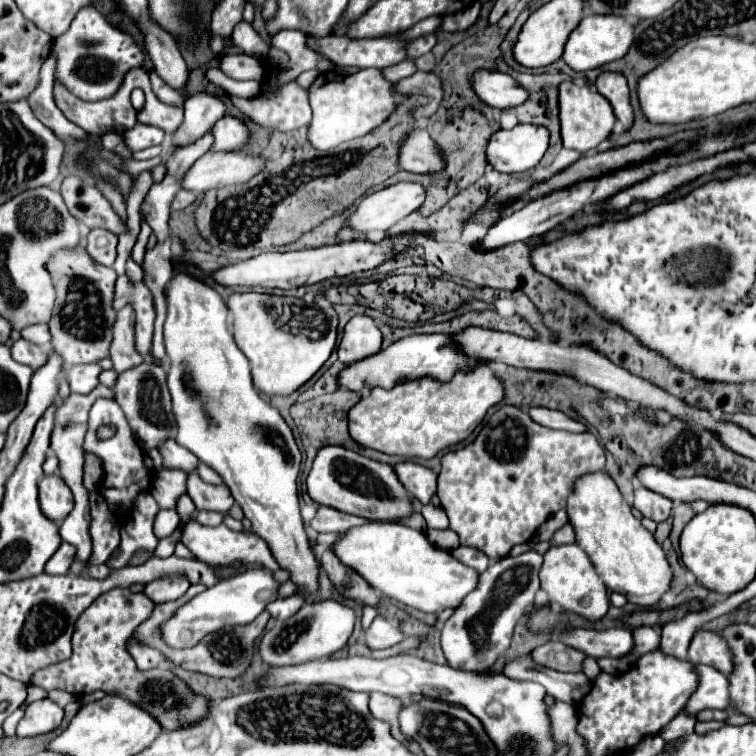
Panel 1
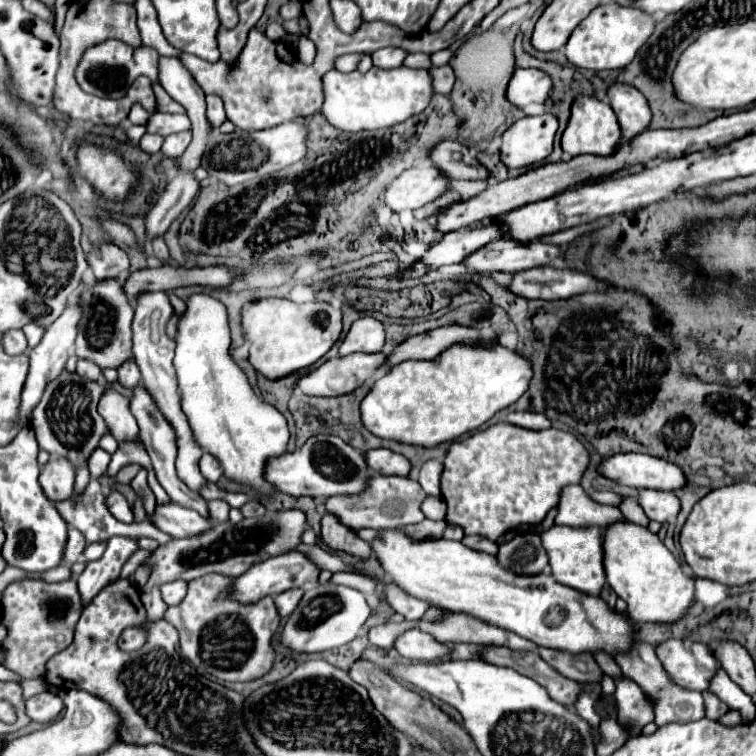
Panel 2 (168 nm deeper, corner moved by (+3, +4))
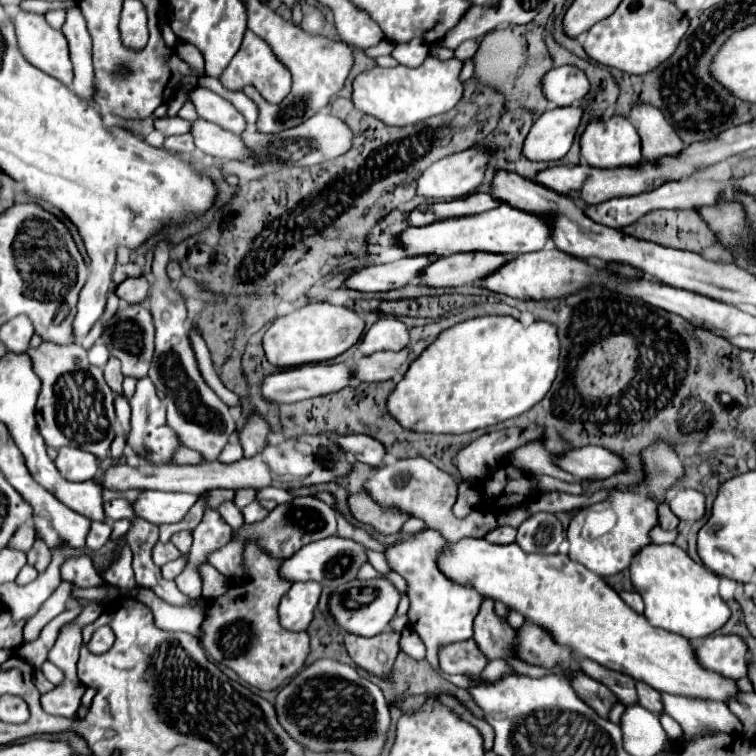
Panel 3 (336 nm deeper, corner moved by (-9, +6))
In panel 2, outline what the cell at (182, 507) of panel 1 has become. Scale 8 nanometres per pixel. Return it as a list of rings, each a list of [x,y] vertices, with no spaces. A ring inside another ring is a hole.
[[[136,390],[134,396],[130,398],[130,410],[134,414],[134,418],[138,420],[138,428],[140,428],[140,438],[150,454],[150,460],[152,460],[152,466],[154,466],[154,472],[156,472],[156,478],[158,482],[162,484],[162,488],[166,490],[166,494],[170,496],[170,500],[182,504],[182,506],[188,506],[192,510],[196,510],[200,516],[204,516],[206,520],[210,520],[210,514],[208,514],[208,502],[192,492],[184,482],[180,482],[180,478],[176,476],[176,470],[174,470],[174,460],[176,460],[176,436],[172,432],[172,426],[164,420],[162,412],[156,408],[152,396],[148,396],[148,392],[144,390]]]

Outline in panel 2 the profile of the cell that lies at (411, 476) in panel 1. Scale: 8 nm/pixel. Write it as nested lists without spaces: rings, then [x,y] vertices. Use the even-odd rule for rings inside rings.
[[[384,448],[368,450],[364,454],[364,460],[368,468],[372,468],[376,474],[400,474],[400,476],[410,474],[410,462],[402,454],[396,454],[392,450]]]

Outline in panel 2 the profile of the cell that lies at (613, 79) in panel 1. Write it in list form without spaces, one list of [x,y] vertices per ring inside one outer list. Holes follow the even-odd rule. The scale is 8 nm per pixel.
[[[612,84],[608,88],[610,106],[618,116],[622,136],[626,142],[632,142],[638,134],[648,130],[648,124],[652,120],[652,112],[648,102],[636,88],[628,84]]]

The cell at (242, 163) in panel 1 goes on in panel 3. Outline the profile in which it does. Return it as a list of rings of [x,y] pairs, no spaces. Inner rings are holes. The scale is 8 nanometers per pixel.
[[[318,112],[306,122],[302,122],[300,126],[294,126],[276,134],[262,134],[258,130],[254,132],[246,130],[240,134],[240,138],[244,138],[246,146],[252,146],[252,150],[256,150],[256,158],[260,158],[260,162],[254,162],[254,166],[278,162],[282,166],[292,168],[292,166],[314,166],[314,164],[320,164],[324,160],[344,154],[352,144],[352,130],[340,118]]]

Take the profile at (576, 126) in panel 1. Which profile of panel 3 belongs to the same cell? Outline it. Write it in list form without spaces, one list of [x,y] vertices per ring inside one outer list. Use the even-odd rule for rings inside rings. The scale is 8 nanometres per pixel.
[[[612,116],[608,120],[592,118],[580,136],[580,156],[596,168],[616,168],[616,166],[634,166],[642,160],[640,136],[632,122],[624,116]]]

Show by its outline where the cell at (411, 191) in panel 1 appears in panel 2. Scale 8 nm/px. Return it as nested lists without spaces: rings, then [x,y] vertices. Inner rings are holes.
[[[410,168],[402,176],[398,176],[386,192],[386,206],[394,212],[416,210],[436,198],[440,198],[450,186],[450,178],[446,178],[438,168]]]

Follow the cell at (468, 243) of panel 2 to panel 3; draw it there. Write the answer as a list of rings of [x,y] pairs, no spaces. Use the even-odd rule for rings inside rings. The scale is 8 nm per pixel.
[[[410,256],[392,264],[366,266],[356,270],[346,280],[346,286],[362,290],[362,292],[384,292],[384,290],[402,288],[414,282],[416,274],[420,274],[420,270],[428,266],[428,262],[432,262],[432,258],[428,256]]]

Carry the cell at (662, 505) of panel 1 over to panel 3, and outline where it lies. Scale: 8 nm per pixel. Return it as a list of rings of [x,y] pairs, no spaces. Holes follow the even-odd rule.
[[[680,490],[670,502],[670,510],[680,518],[680,520],[690,520],[696,522],[704,516],[704,494],[698,490]]]

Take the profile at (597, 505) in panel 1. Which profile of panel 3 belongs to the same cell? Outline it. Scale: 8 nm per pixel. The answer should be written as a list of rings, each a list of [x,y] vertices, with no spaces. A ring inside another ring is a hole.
[[[648,544],[640,548],[630,562],[630,580],[644,600],[644,616],[652,626],[676,632],[684,638],[704,638],[722,628],[730,618],[726,602],[718,594],[720,576],[704,564],[694,562],[682,548],[674,544]]]

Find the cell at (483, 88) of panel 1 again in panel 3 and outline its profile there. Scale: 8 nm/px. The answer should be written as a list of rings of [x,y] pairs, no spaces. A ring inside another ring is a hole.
[[[576,66],[552,68],[548,70],[548,74],[544,74],[540,84],[544,90],[544,98],[558,106],[570,106],[580,102],[590,88],[586,74]]]

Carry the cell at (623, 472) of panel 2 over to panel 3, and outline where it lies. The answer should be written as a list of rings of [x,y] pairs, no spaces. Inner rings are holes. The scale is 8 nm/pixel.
[[[600,446],[574,448],[564,456],[558,456],[558,464],[576,478],[586,480],[602,480],[628,470],[628,464],[622,456],[610,454],[610,450],[604,450]]]

